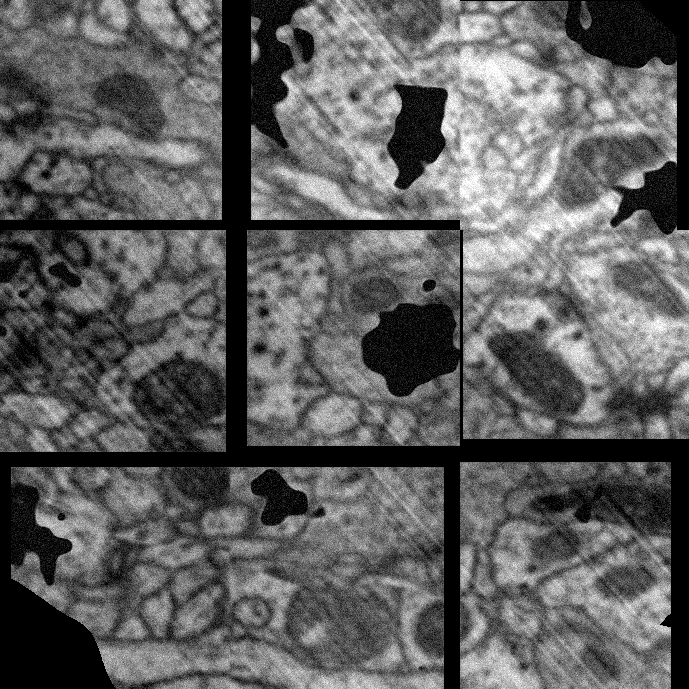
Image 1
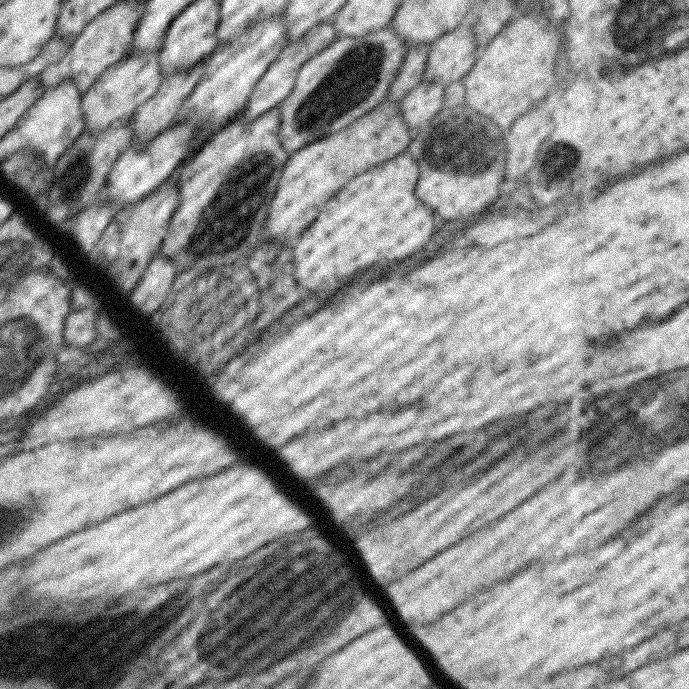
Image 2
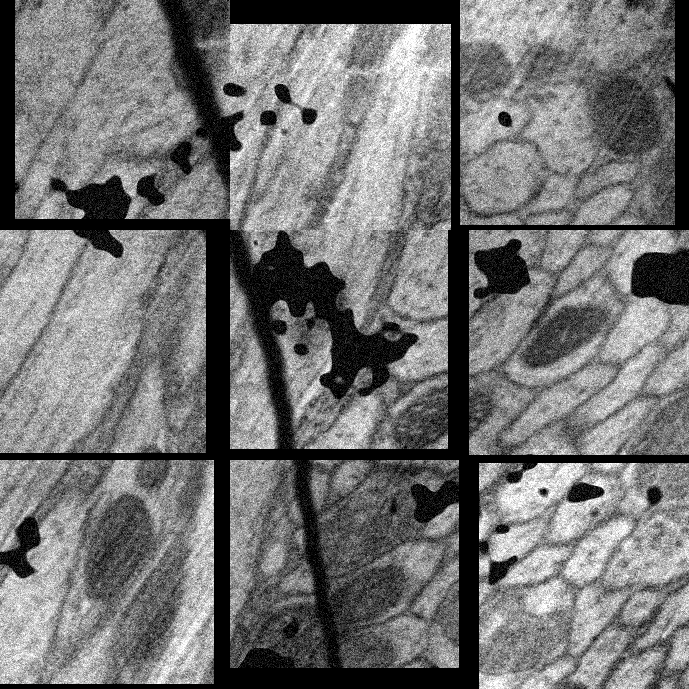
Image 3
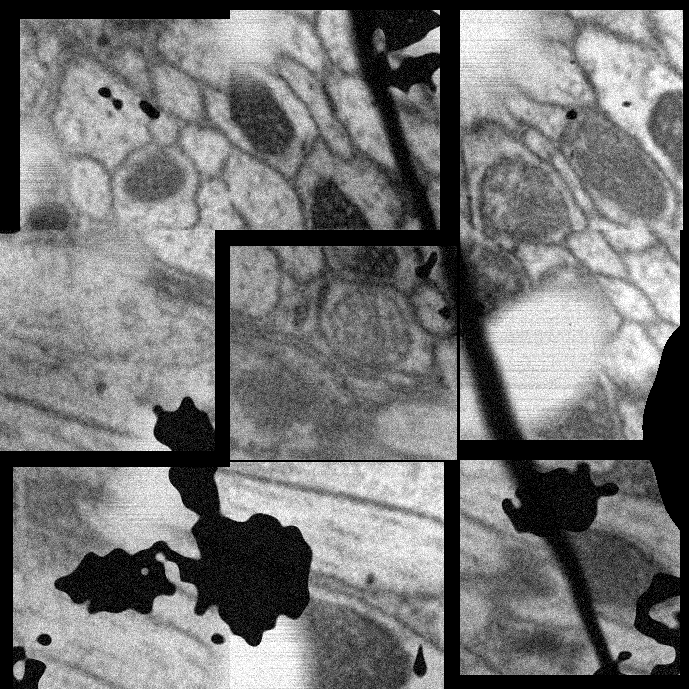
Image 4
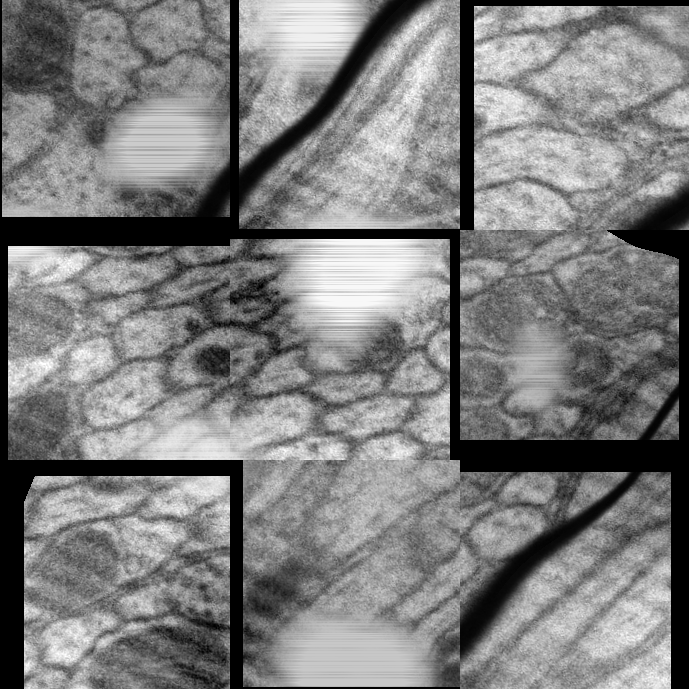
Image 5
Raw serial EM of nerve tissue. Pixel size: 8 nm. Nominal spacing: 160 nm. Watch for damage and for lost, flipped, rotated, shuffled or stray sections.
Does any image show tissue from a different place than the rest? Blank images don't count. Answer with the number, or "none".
1

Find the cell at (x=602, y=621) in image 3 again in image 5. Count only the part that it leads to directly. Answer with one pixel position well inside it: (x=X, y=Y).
(x=295, y=321)

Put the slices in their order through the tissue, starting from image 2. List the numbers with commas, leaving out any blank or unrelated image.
2, 4, 3, 5

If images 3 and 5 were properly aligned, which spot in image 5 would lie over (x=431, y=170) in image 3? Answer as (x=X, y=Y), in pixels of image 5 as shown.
(x=214, y=93)

